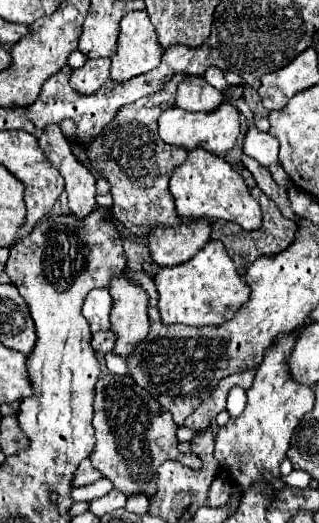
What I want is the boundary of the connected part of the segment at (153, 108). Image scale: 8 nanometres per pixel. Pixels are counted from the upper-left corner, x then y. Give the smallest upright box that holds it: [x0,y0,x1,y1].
[85,74,187,236]

